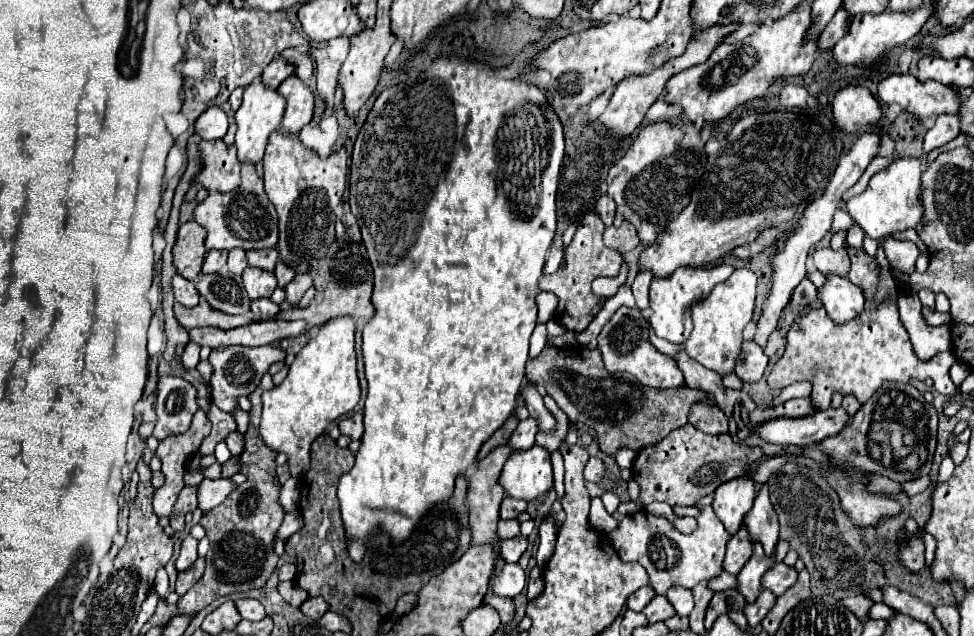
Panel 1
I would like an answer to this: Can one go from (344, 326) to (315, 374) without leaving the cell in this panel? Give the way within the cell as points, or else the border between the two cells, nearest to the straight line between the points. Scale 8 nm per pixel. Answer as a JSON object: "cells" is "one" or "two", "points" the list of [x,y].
{"cells":"one","points":[[335,349]]}

